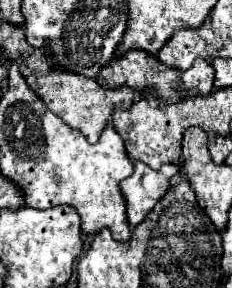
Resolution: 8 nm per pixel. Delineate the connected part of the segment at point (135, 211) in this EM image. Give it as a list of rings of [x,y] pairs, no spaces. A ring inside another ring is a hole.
[[[134,161],[134,173],[120,183],[120,191],[126,201],[128,223],[132,227],[136,227],[166,193],[168,179],[178,173],[176,169],[176,165],[164,165],[162,169],[154,171],[146,163]]]

